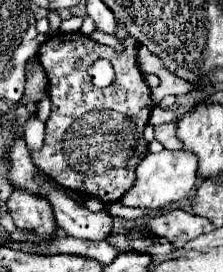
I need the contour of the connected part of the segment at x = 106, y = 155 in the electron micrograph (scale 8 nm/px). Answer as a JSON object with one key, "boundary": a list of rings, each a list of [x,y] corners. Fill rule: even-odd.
{"boundary":[[[61,33],[55,37],[49,37],[39,49],[39,63],[43,65],[47,79],[49,79],[49,95],[51,95],[51,115],[45,123],[45,145],[37,151],[31,151],[33,163],[43,169],[51,179],[67,187],[69,191],[79,191],[83,195],[95,197],[103,203],[115,203],[119,201],[129,187],[135,183],[135,167],[137,163],[149,153],[147,141],[145,141],[145,153],[143,153],[143,125],[147,125],[153,99],[149,85],[143,79],[143,73],[137,65],[137,41],[133,37],[127,39],[127,47],[123,53],[117,53],[115,49],[107,45],[99,45],[91,37],[83,33]],[[97,59],[109,59],[115,67],[115,81],[113,85],[99,89],[91,83],[91,77],[87,75],[87,67]]]}

